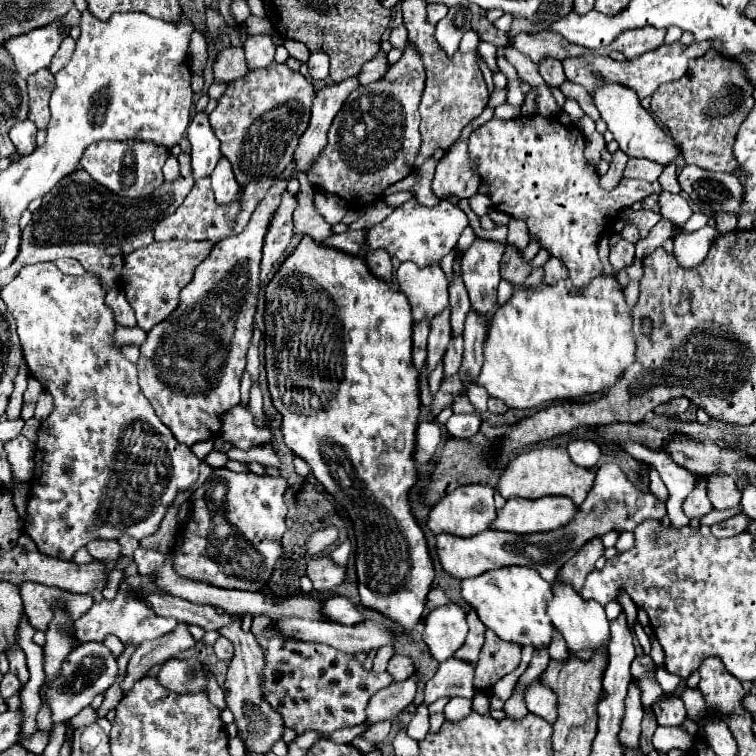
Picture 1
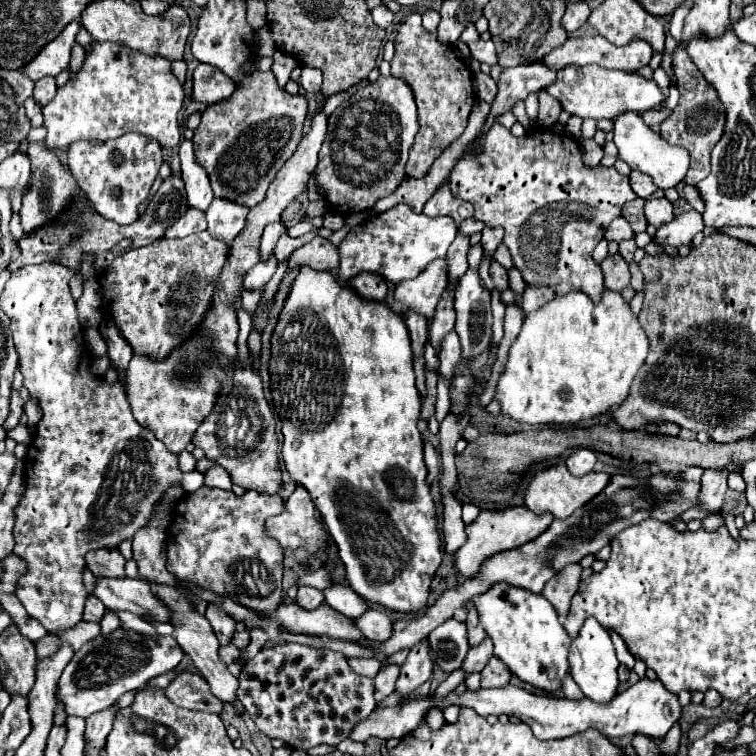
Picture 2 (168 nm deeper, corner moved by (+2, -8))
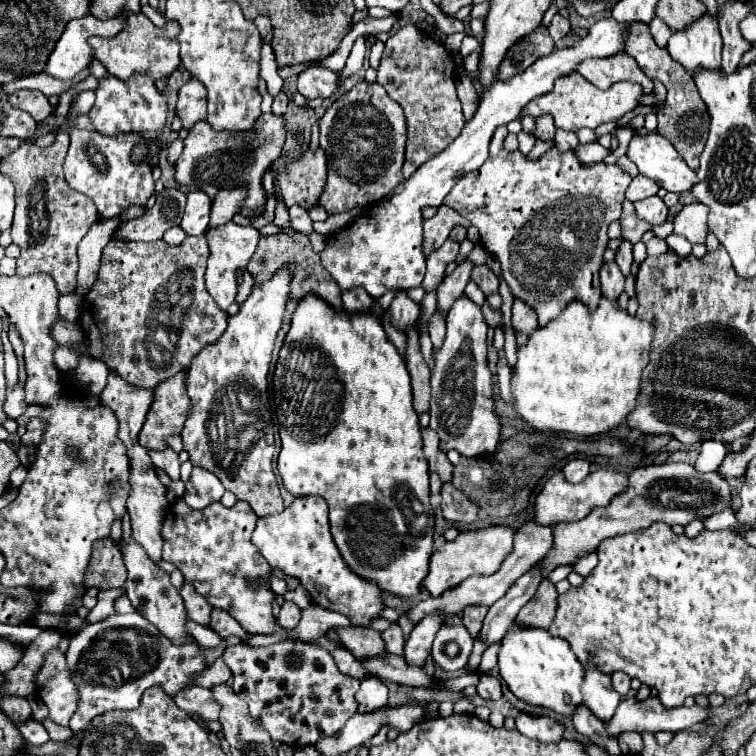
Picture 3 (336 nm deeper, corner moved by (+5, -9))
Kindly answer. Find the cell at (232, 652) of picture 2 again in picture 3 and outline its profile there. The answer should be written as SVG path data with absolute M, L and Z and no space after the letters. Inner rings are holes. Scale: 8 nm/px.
M288 640L260 648L238 644L226 647L222 658L234 676L232 690L250 704L250 716L274 742L294 748L312 746L318 738L336 734L356 714L354 694L360 682L342 674L322 648Z

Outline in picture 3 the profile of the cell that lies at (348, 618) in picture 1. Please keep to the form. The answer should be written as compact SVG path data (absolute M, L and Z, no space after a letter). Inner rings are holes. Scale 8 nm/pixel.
M394 624L392 628L388 628L386 632L382 632L382 638L386 642L386 650L390 654L398 654L398 656L404 656L404 644L406 644L406 638L402 634L402 628L398 624Z

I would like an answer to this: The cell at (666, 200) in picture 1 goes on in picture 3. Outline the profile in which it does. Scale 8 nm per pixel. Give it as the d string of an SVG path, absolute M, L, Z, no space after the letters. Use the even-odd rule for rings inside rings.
M652 196L652 198L636 202L636 214L638 214L638 218L642 218L650 224L662 224L668 218L668 208L658 196Z

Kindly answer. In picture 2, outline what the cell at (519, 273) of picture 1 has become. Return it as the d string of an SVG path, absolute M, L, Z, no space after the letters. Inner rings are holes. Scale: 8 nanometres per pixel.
M493 261L493 263L491 263L491 269L489 269L489 273L491 273L493 285L495 285L499 291L505 291L505 289L509 289L509 273L507 273L507 269L505 269L501 263Z

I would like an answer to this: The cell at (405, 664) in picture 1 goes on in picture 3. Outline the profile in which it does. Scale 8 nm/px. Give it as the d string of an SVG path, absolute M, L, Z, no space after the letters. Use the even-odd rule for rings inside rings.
M372 676L360 684L354 698L358 702L358 712L376 712L388 704L388 688L380 678Z

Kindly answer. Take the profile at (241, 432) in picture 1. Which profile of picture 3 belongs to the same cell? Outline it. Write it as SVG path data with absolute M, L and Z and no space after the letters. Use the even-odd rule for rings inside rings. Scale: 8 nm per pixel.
M280 270L278 276L274 274L274 278L270 278L266 286L254 286L248 300L240 306L240 312L228 318L228 328L222 334L222 338L218 338L214 346L206 346L206 350L202 350L194 358L184 378L186 394L190 398L190 414L186 416L180 436L182 436L184 450L190 454L190 462L198 468L216 474L222 486L234 492L238 500L248 502L256 516L268 516L284 510L280 488L272 472L274 424L270 422L272 416L268 414L270 410L268 368L270 368L274 340L282 326L282 316L288 300L286 290L290 290L290 274L286 274L286 270Z

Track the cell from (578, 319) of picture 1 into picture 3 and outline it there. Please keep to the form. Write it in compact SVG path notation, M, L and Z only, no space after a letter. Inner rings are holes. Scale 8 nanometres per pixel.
M602 298L594 312L590 312L582 302L570 302L558 318L548 322L544 328L536 328L528 344L518 348L518 364L512 376L516 412L520 412L530 426L544 432L568 432L582 438L608 434L626 422L628 414L636 408L642 370L650 362L652 340L654 328L646 320L630 316L612 300Z

